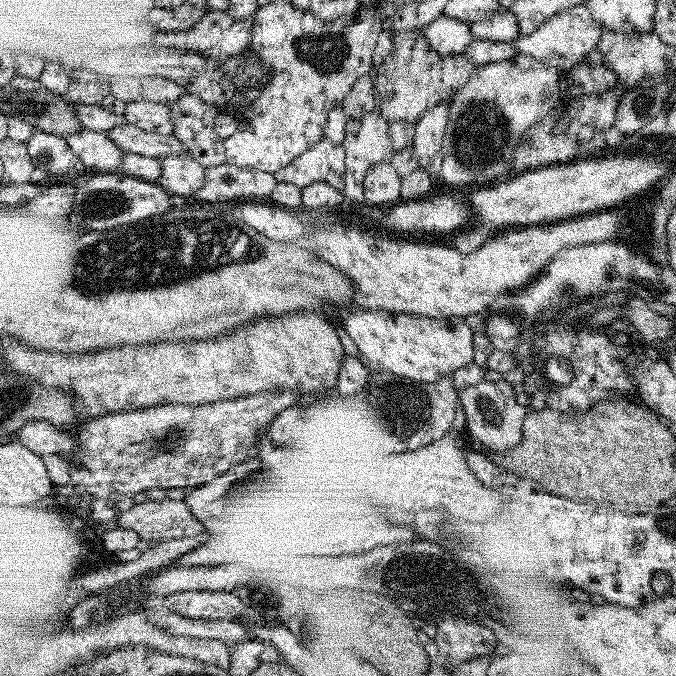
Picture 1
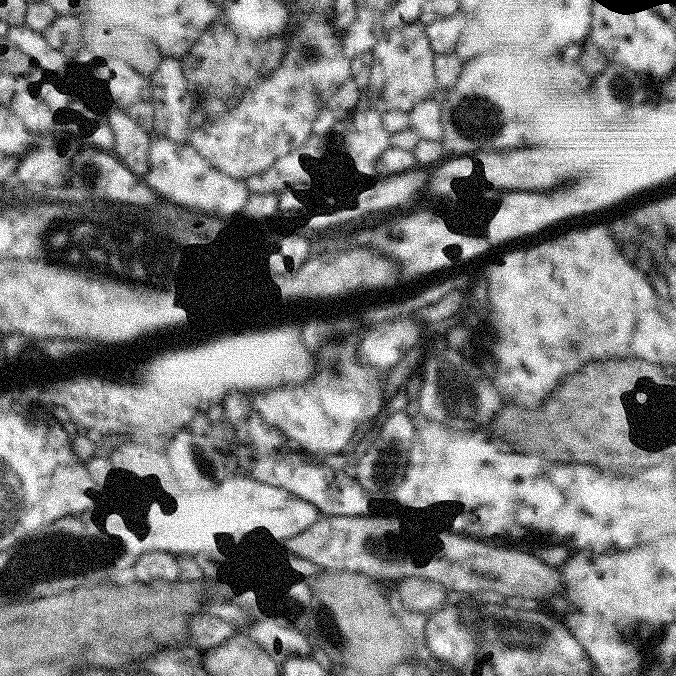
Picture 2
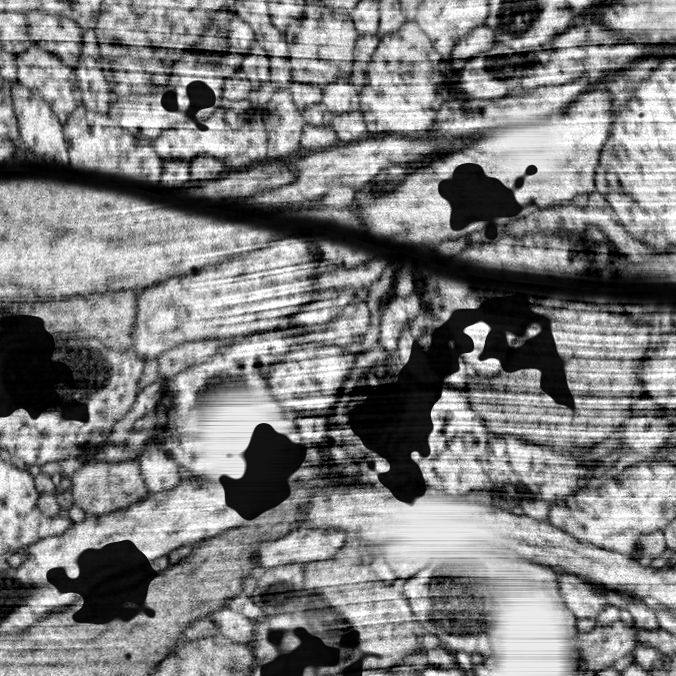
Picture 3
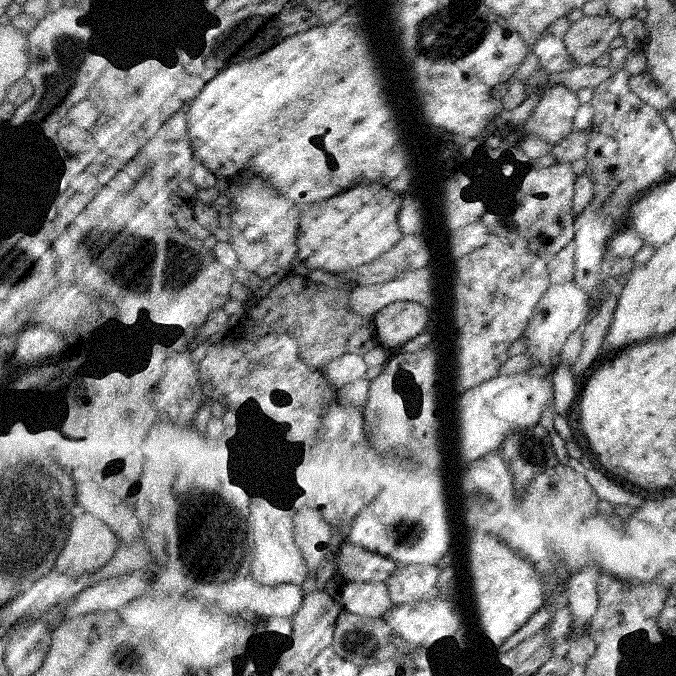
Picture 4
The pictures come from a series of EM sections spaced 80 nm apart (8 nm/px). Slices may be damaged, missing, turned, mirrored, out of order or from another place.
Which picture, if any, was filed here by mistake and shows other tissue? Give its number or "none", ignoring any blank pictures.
4

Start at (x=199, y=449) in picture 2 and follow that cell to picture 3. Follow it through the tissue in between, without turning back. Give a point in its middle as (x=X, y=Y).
(x=162, y=474)

